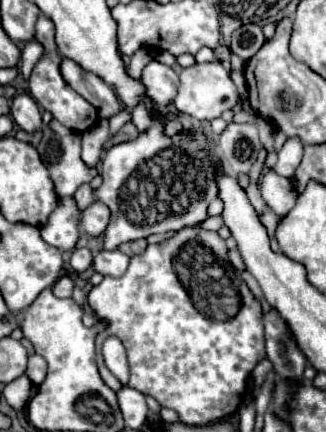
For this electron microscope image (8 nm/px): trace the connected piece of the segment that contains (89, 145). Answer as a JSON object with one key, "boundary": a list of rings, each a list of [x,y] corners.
{"boundary":[[[100,120],[94,128],[82,134],[82,160],[88,166],[96,166],[106,140],[108,140],[108,120]]]}

